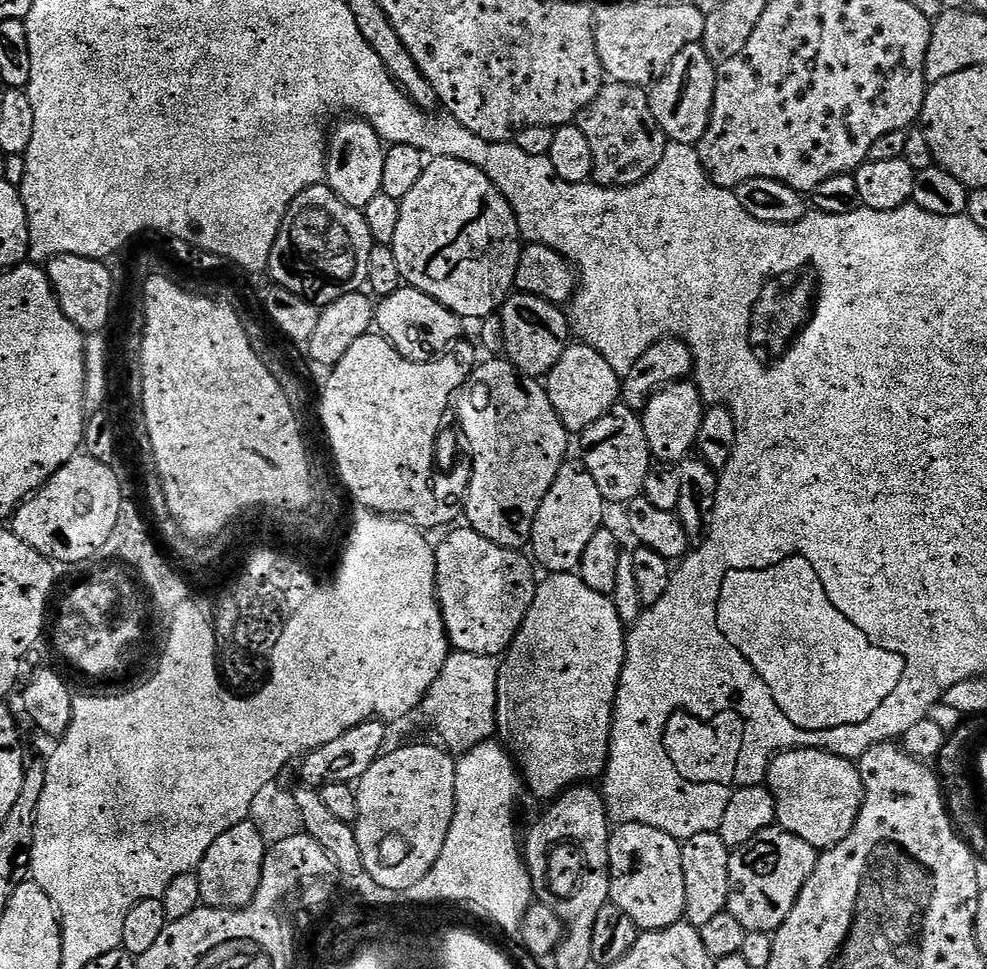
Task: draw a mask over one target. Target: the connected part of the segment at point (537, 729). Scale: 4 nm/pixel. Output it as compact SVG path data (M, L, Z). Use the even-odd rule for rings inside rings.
M553 572L545 575L537 583L534 602L514 638L514 642L502 657L497 684L496 731L499 739L503 741L509 753L514 757L519 771L520 768L524 771L522 780L527 791L529 788L538 799L544 800L543 802L555 800L560 793L565 792L568 788L575 788L576 785L585 782L596 782L603 777L604 769L608 767L608 747L612 741L612 715L614 714L614 705L616 705L618 686L622 678L625 654L626 625L618 618L618 610L614 606L611 596L603 596L598 590L590 590L590 586L586 586L586 582L576 572Z

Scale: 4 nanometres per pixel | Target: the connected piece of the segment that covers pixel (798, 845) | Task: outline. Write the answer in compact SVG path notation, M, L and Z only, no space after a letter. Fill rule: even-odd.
M779 826L762 830L750 842L730 852L730 894L727 911L746 926L750 934L756 932L775 933L786 922L802 886L810 878L816 865L817 849L811 848L802 838L785 832Z

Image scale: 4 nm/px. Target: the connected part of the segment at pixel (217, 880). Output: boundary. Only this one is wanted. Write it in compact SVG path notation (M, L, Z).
M251 819L241 824L230 826L210 850L206 850L206 858L202 858L198 869L200 878L200 899L209 908L245 908L258 894L258 886L262 882L264 856L269 845L264 836Z

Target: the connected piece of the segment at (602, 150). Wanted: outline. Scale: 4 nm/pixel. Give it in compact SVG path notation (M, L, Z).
M605 83L594 102L580 113L578 127L589 139L594 154L592 180L602 188L628 188L631 184L642 182L658 166L658 162L662 162L662 154L670 143L650 110L648 92L638 84Z

